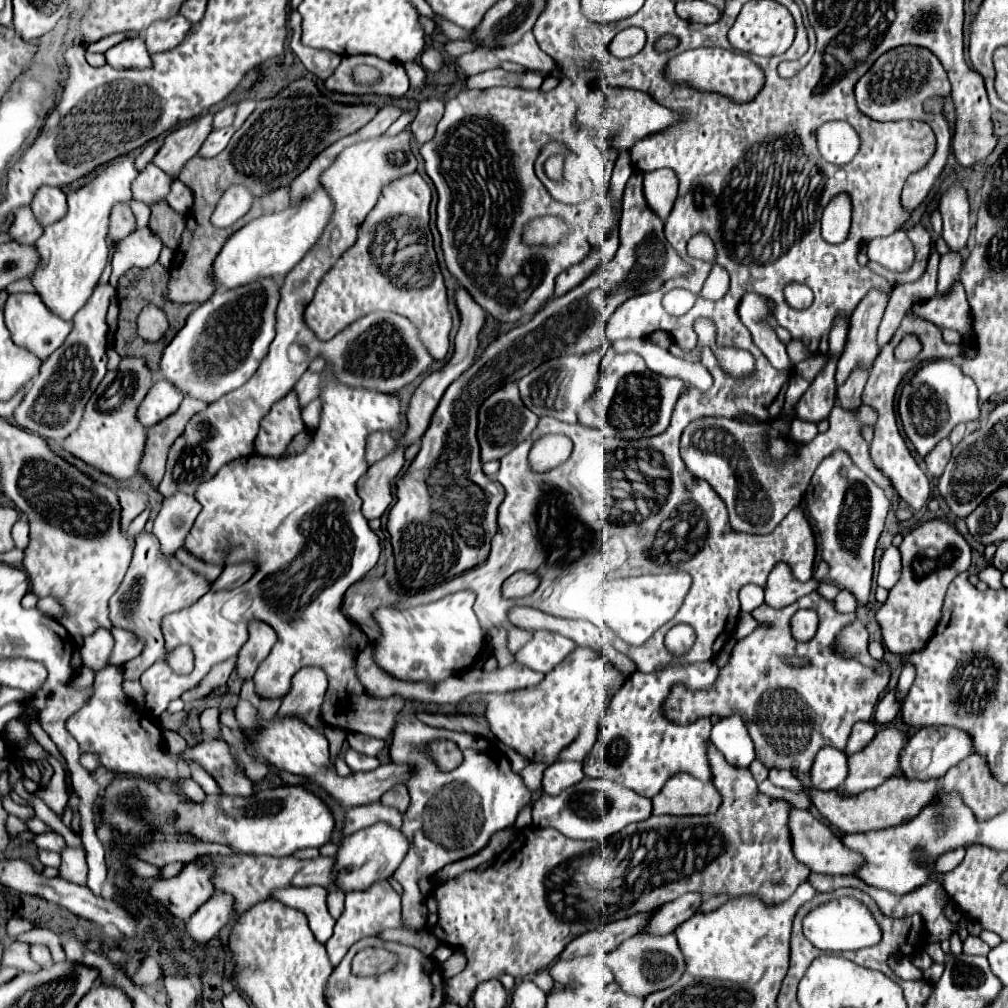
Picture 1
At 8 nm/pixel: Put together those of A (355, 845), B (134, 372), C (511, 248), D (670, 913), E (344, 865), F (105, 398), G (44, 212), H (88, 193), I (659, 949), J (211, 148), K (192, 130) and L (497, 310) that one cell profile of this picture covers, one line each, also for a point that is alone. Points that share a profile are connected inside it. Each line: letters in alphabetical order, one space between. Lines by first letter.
A E
B F
C L
D
G
H
I
J
K

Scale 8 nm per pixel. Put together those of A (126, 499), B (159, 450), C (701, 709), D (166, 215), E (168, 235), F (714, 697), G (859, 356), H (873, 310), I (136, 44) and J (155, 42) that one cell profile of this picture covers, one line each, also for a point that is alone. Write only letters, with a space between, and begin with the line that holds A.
A
B
C F
D E
G H
I
J

